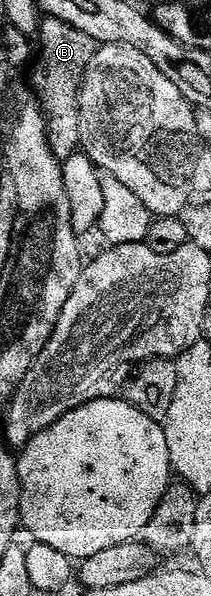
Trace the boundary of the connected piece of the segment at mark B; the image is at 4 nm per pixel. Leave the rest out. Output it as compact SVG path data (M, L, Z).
M49 16L42 18L37 40L39 40L39 45L37 41L35 70L31 73L29 85L35 94L35 100L43 108L43 115L47 120L49 147L58 161L65 162L81 149L79 88L85 71L93 59L97 44L84 32L71 27L69 23Z

